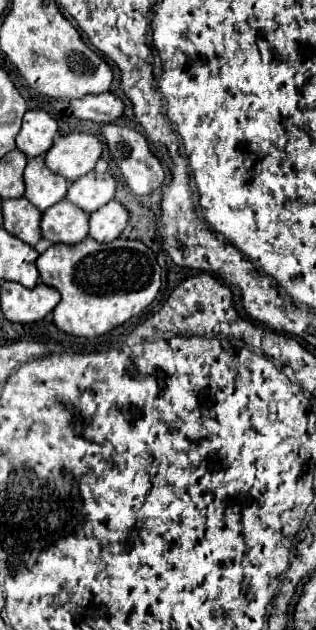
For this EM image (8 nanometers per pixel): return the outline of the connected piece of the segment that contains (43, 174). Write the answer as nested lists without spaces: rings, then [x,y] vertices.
[[[44,156],[28,160],[24,170],[24,184],[24,198],[28,198],[28,202],[32,202],[40,212],[60,202],[68,190],[68,182],[44,166]]]

